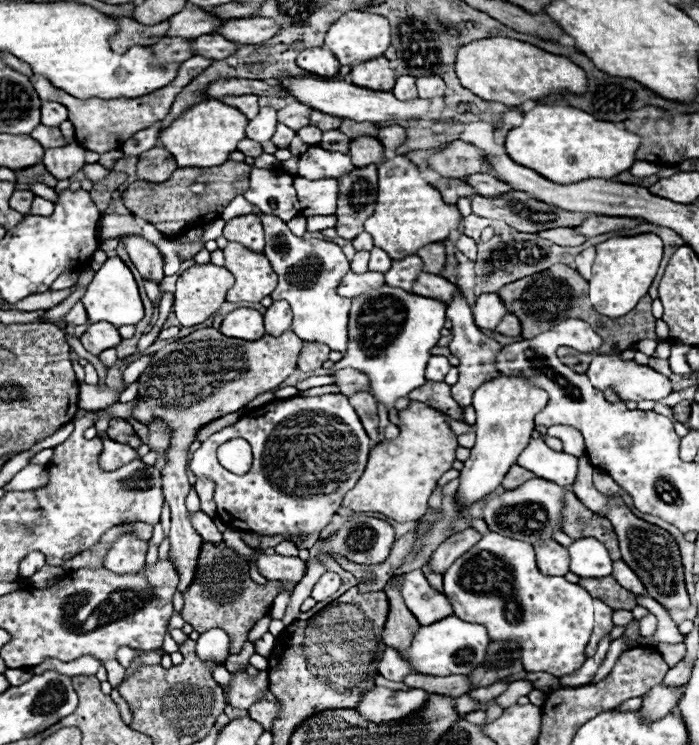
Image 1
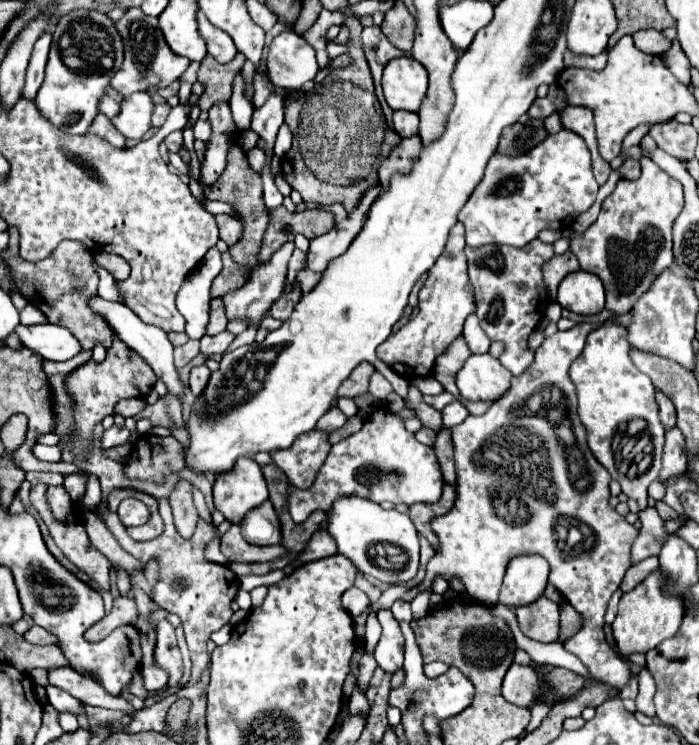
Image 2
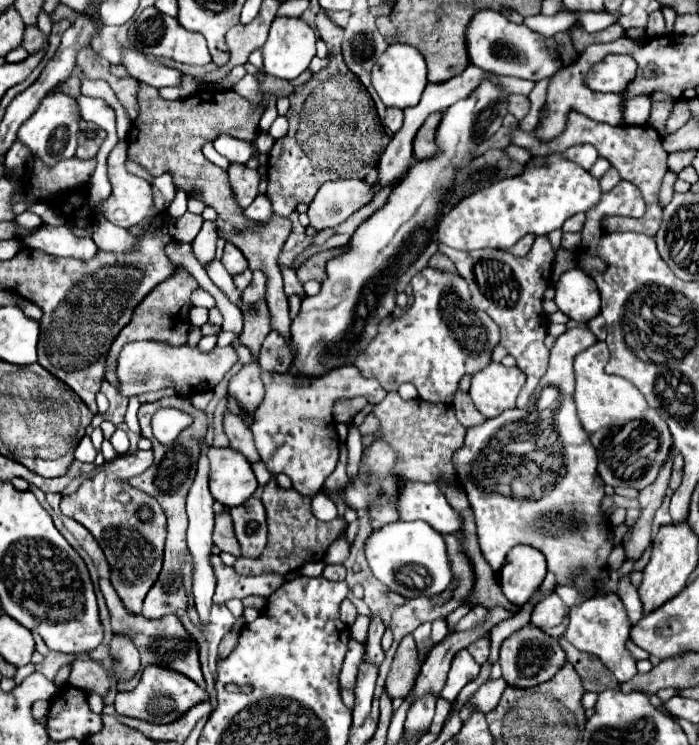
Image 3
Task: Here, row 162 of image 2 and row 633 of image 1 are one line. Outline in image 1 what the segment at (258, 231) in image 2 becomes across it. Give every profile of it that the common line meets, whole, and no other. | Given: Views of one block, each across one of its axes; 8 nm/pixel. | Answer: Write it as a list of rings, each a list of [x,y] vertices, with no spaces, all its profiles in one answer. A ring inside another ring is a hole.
[[[202,544],[196,576],[188,592],[184,592],[184,610],[182,618],[194,626],[196,632],[206,632],[210,628],[222,628],[230,636],[230,654],[238,654],[248,642],[250,628],[268,614],[274,596],[278,596],[278,584],[256,584],[250,580],[248,564],[236,556],[230,548]]]

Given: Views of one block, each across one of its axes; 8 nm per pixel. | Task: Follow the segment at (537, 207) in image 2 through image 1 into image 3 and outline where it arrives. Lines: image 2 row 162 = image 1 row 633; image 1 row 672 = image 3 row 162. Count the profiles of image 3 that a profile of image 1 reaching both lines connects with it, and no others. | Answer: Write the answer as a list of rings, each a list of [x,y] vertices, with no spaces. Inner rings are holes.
[[[562,154],[546,156],[546,160],[548,160],[548,166],[528,166],[520,176],[504,178],[504,180],[464,198],[458,206],[454,206],[442,218],[442,222],[438,226],[438,236],[436,236],[438,242],[442,242],[450,248],[456,248],[456,250],[464,250],[464,252],[478,250],[478,248],[510,248],[526,234],[542,236],[542,234],[550,234],[552,230],[560,230],[562,224],[570,216],[590,210],[600,200],[600,196],[602,196],[600,184],[596,178],[592,178],[588,174],[588,170],[562,158]]]

